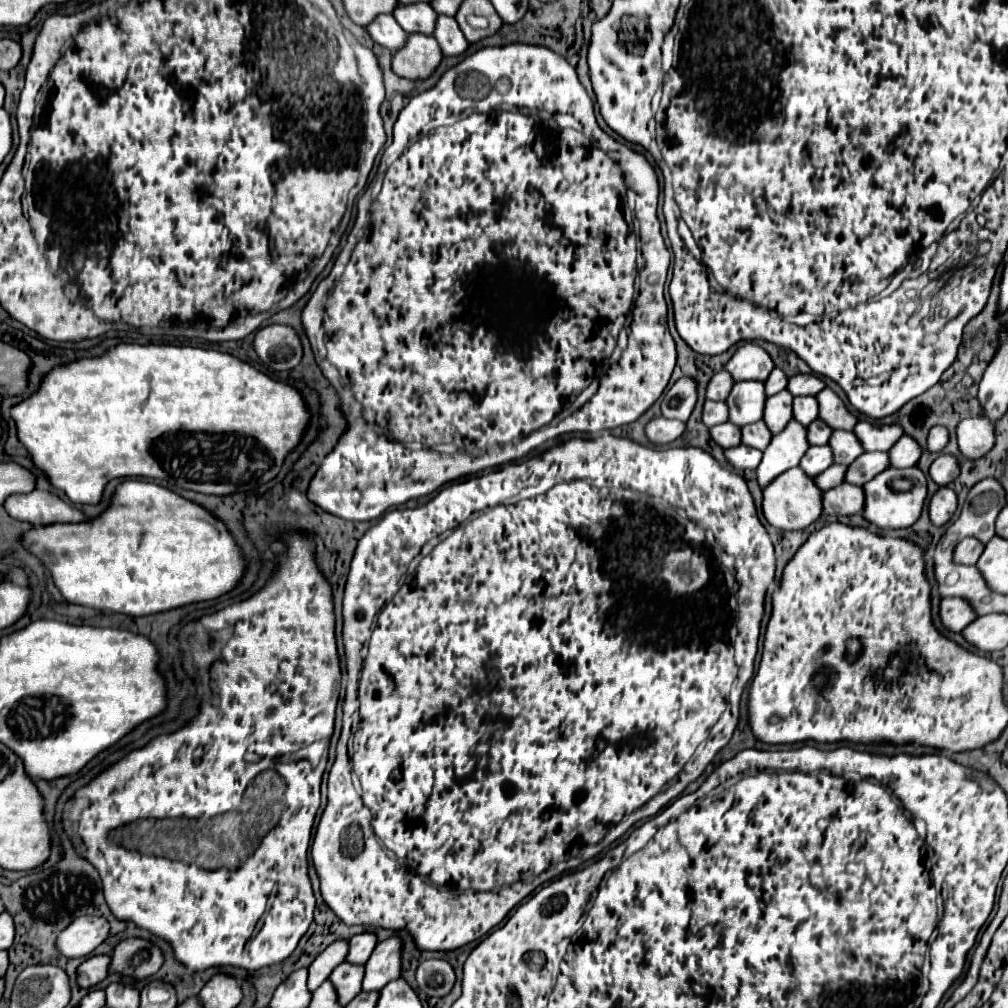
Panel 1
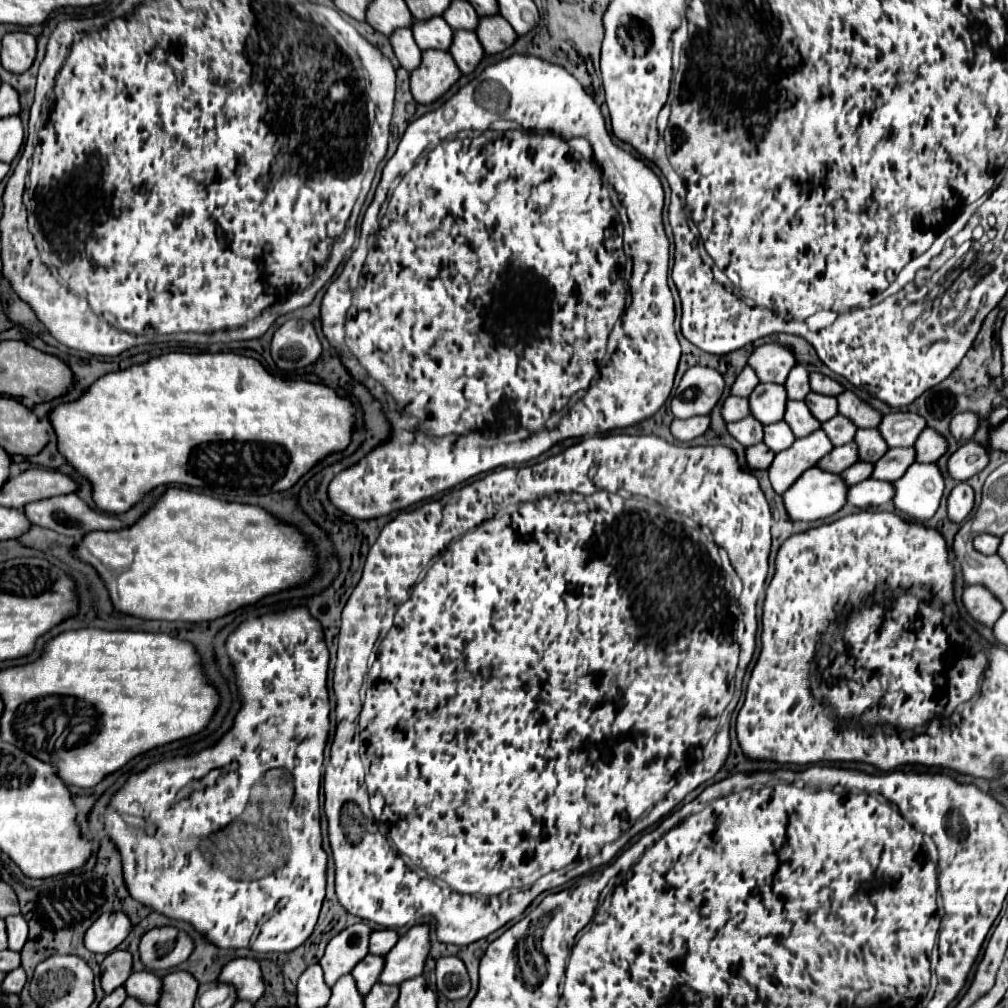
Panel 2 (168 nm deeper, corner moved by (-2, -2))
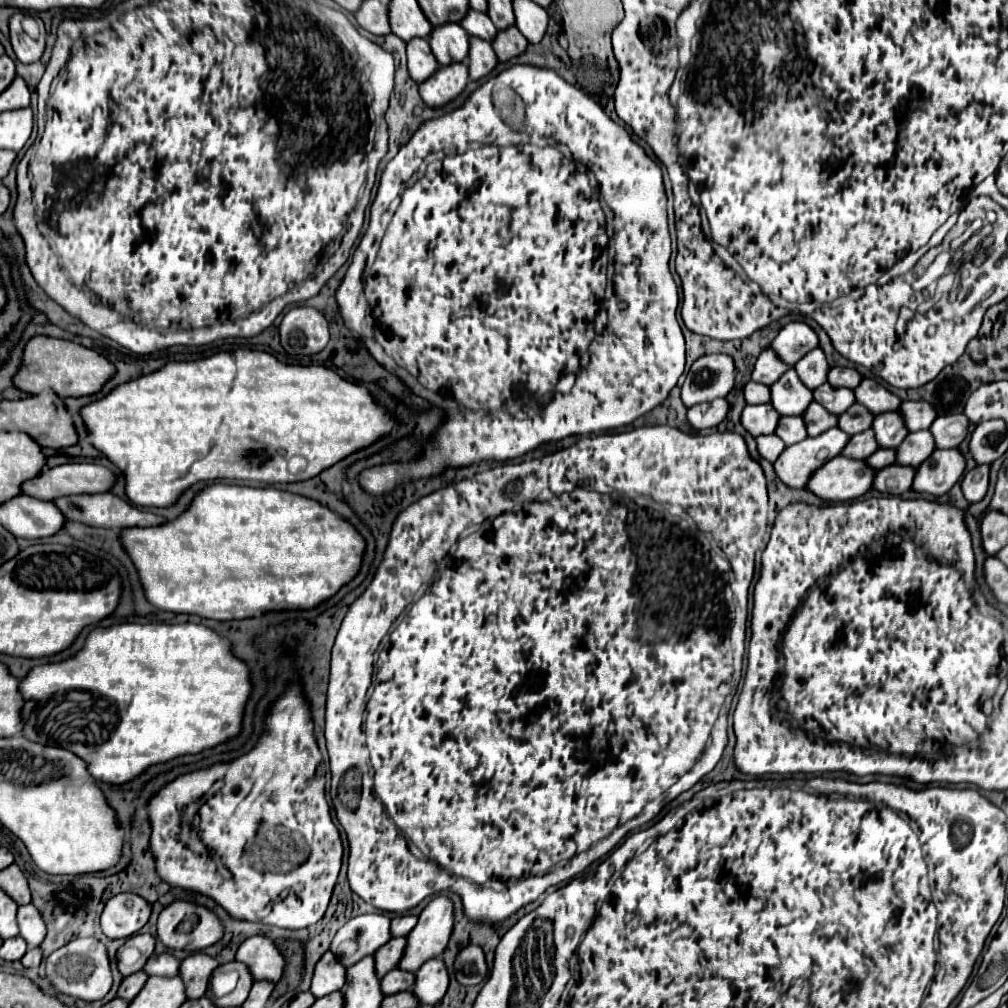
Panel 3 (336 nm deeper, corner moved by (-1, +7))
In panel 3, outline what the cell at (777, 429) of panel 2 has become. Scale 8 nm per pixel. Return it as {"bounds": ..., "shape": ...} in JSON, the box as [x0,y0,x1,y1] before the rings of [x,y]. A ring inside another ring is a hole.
{"bounds":[776,417,808,445],"shape":[[[780,417],[778,421],[778,427],[776,427],[776,435],[786,443],[786,445],[792,445],[792,443],[798,443],[802,439],[808,437],[806,433],[806,427],[802,427],[802,417]]]}

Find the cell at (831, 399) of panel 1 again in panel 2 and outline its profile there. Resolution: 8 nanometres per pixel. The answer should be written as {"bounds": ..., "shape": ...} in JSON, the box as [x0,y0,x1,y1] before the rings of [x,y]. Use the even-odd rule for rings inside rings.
{"bounds":[837,390,883,428],"shape":[[[845,390],[843,394],[839,394],[837,402],[839,402],[839,414],[853,420],[859,428],[875,428],[883,418],[883,414],[879,410],[875,410],[873,406],[863,402],[851,390]]]}

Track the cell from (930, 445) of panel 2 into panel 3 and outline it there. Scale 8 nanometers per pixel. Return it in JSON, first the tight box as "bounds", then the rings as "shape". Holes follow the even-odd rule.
{"bounds":[930,413,968,449],"shape":[[[962,413],[936,417],[934,423],[930,425],[930,433],[934,437],[936,449],[958,447],[968,433],[968,419]]]}

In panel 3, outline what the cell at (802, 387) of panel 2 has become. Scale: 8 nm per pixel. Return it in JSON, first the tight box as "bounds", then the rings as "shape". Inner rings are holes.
{"bounds":[794,349,828,389],"shape":[[[812,349],[808,351],[796,365],[794,365],[800,381],[808,389],[816,389],[818,385],[826,383],[826,373],[828,373],[828,363],[822,353],[822,349]]]}

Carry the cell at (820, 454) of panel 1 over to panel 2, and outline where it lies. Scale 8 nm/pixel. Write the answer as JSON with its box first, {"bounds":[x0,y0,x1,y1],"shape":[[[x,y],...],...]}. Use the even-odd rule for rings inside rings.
{"bounds":[817,442,859,474],"shape":[[[849,442],[849,444],[845,444],[845,446],[833,448],[817,466],[819,466],[821,470],[833,472],[833,474],[841,474],[843,470],[847,470],[847,466],[853,466],[857,460],[859,460],[857,444],[855,444],[855,442]]]}

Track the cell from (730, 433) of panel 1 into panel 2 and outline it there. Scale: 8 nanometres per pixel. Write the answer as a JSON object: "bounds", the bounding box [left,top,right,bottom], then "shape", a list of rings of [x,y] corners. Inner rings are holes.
{"bounds":[727,416,763,448],"shape":[[[747,416],[739,422],[731,422],[727,424],[727,430],[733,438],[737,438],[745,448],[755,446],[759,442],[763,442],[763,424],[757,422],[757,418]]]}

